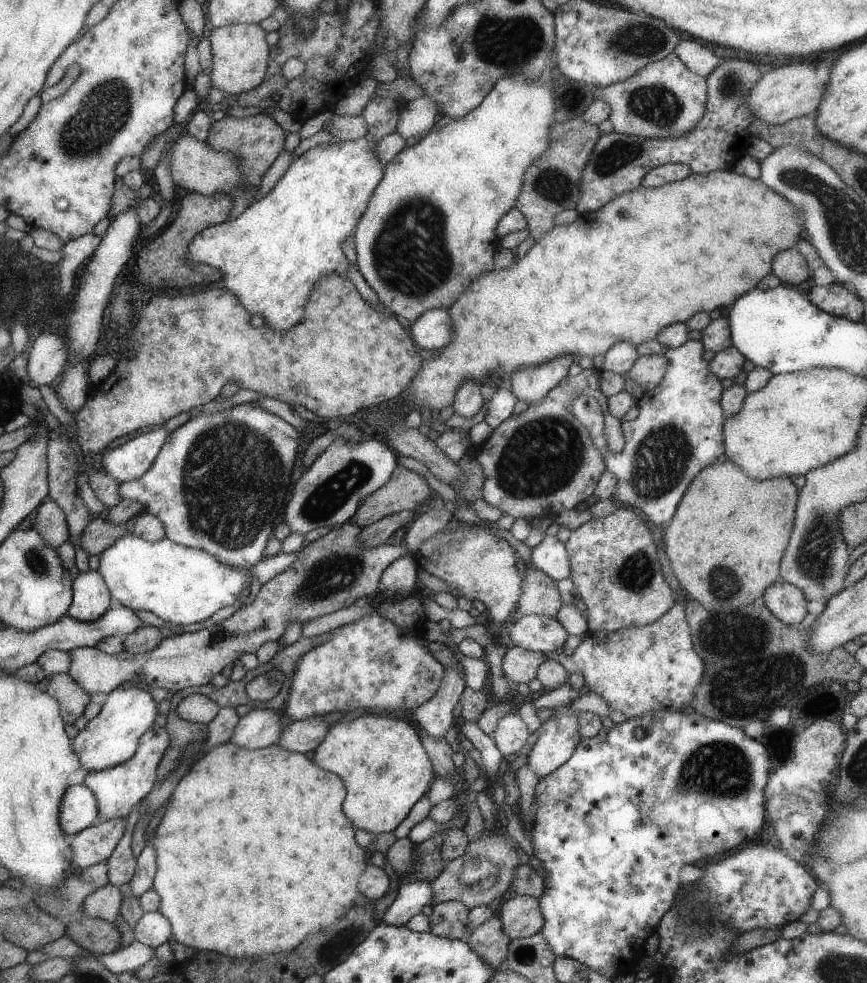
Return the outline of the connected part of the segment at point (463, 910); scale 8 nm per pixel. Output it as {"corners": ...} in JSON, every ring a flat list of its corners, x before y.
{"corners":[[443,901,431,906,428,915,429,934,466,942,470,938,469,906,461,901]]}

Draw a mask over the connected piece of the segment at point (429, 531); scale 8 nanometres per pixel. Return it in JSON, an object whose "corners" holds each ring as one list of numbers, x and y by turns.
{"corners":[[432,506,409,525,409,530,405,537,405,546,413,548,414,553,423,540,439,532,444,525,451,520,452,514,444,507,436,510]]}

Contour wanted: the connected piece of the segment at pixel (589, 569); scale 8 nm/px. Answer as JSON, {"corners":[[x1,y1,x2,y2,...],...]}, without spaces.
{"corners":[[617,508,604,518,591,518,573,529,565,542,570,557,571,580,577,597,585,605,588,632,614,631,620,628,647,626,663,616,674,604,671,590,661,574,655,544,649,530,633,510]]}

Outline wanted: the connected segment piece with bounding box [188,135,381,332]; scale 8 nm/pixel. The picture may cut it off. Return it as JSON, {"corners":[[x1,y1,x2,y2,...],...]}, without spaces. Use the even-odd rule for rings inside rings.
{"corners":[[367,135,353,141,335,141,311,147,289,164,287,172,281,174,275,186,261,200,248,206,234,220,227,219,223,224,205,227,196,235,188,247,189,264,221,268,221,272,225,272,223,288,233,292,233,296,248,310,247,315,261,316,263,326,274,331,287,331,304,318,309,295,324,276,335,272,337,276,347,278,347,260,339,248,339,240,360,222,367,200,379,180,381,160,377,144]]}

